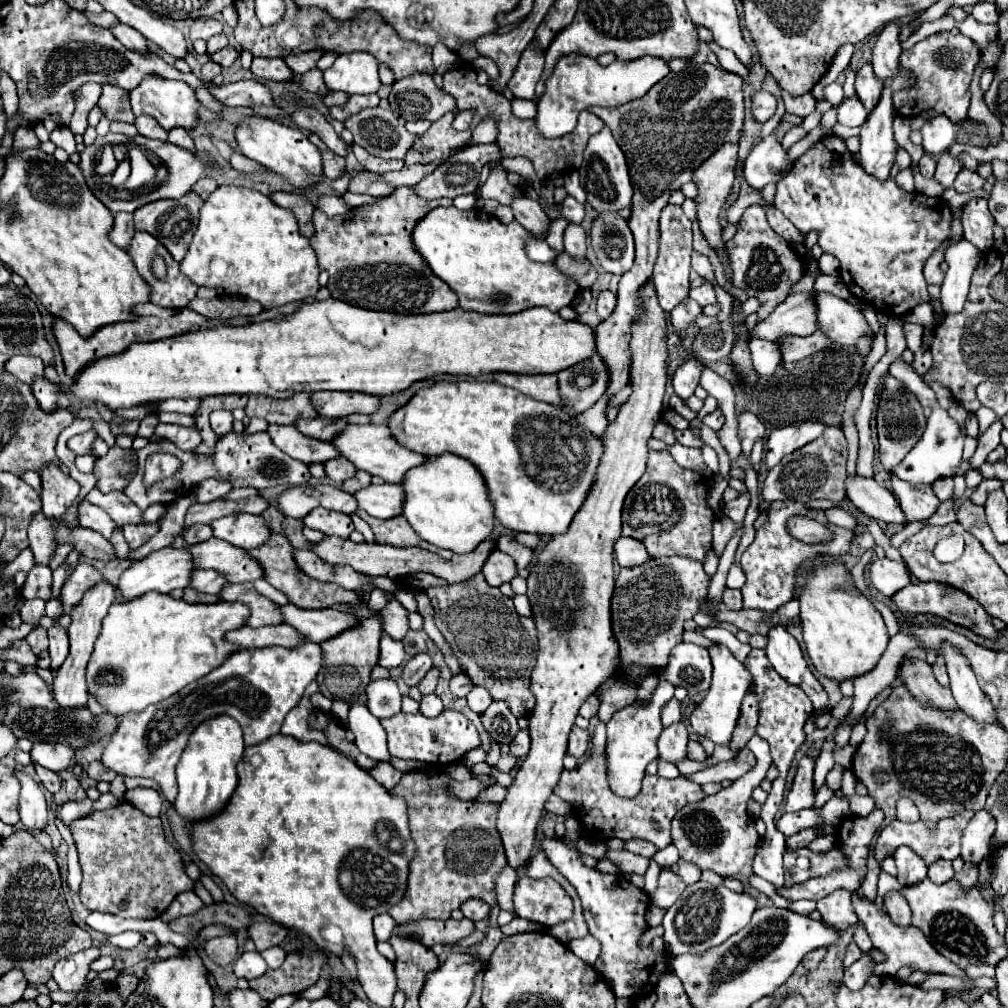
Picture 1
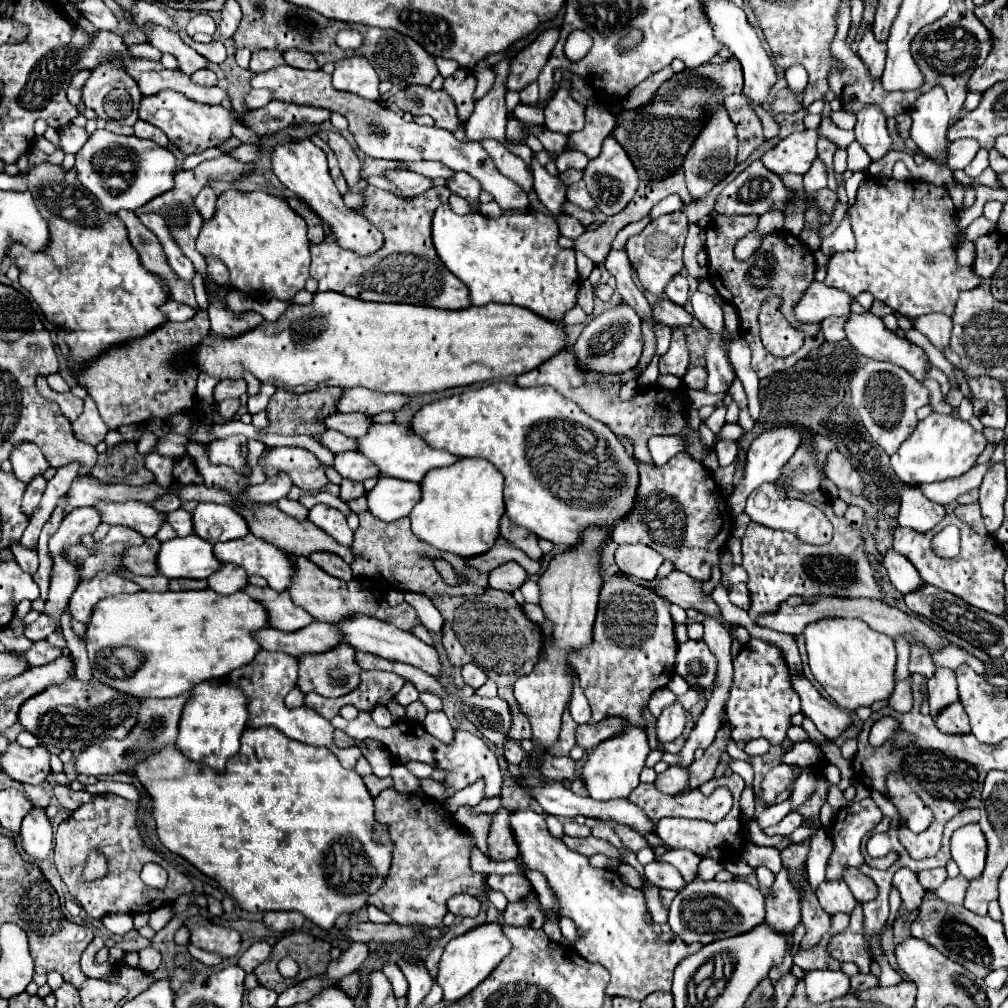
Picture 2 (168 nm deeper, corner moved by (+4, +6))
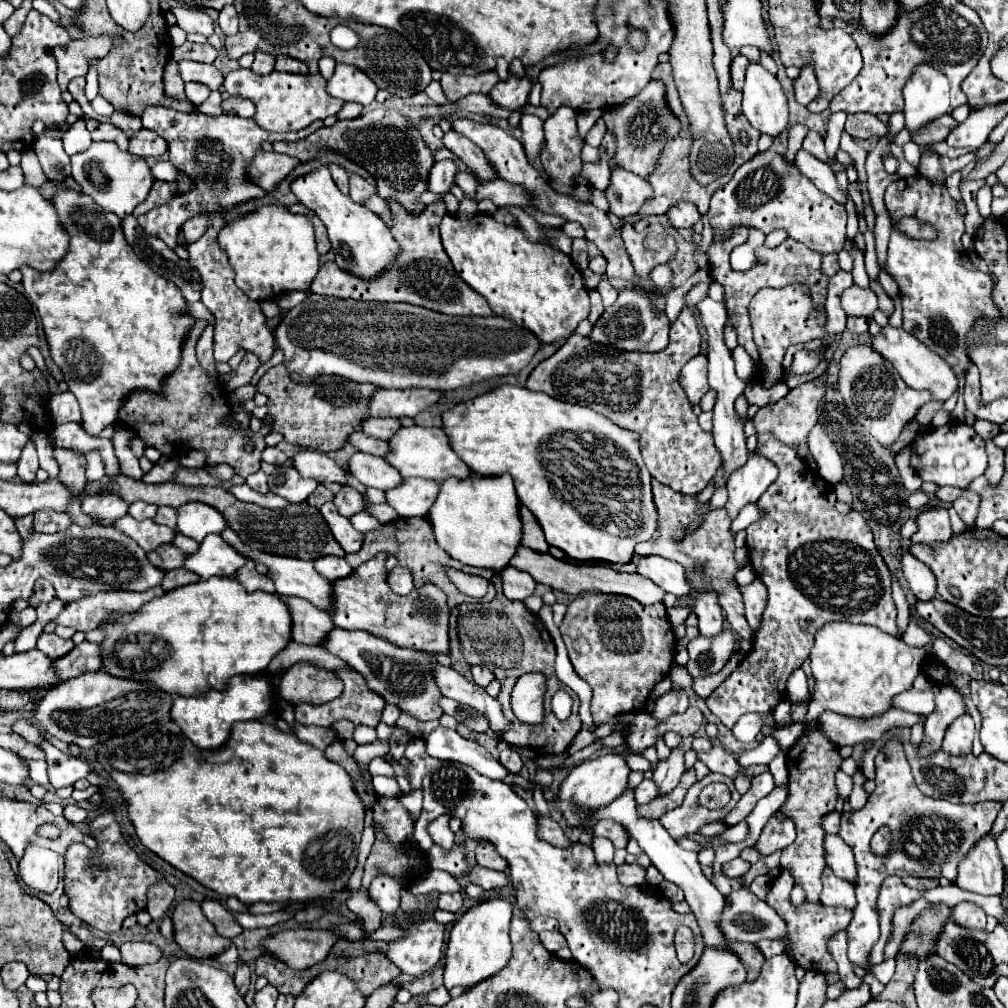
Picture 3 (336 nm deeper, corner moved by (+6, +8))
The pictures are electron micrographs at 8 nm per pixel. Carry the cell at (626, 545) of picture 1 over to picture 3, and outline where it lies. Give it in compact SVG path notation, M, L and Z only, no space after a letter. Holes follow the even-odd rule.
M643 556L643 558L639 558L637 574L653 580L665 592L671 592L679 598L685 598L685 596L691 594L687 582L685 582L683 566L679 562L665 560L663 556Z

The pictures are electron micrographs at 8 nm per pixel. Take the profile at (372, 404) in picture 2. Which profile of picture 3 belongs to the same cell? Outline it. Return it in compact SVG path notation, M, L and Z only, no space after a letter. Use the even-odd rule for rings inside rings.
M409 388L409 390L375 390L369 402L369 416L379 416L379 418L399 418L399 416L409 416L413 418L419 414L423 408L429 404L437 402L443 392L437 390L419 390L419 388Z

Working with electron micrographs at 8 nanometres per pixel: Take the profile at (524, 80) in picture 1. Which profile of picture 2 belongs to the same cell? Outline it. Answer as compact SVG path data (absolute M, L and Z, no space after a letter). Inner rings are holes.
M533 82L529 88L521 90L521 102L535 104L537 100L539 100L539 86L537 86L537 82Z

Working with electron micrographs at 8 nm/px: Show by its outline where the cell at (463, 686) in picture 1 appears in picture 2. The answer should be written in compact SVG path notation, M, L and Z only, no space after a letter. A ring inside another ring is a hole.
M465 664L465 666L461 668L461 672L463 672L463 680L465 680L467 684L471 684L473 688L479 688L479 686L483 686L483 684L487 682L485 672L483 672L481 668L477 668L475 664Z

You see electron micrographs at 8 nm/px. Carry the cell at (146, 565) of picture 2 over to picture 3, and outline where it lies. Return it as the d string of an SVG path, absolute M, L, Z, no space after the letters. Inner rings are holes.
M173 544L161 546L159 550L153 550L151 554L147 554L147 558L151 560L153 566L157 566L159 570L167 572L171 568L179 568L183 562L183 552L179 548L175 548Z

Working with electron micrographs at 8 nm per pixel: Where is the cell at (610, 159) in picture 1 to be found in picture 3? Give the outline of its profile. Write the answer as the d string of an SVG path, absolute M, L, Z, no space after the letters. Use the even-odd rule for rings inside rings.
M623 166L611 168L611 182L605 190L605 198L609 202L609 212L617 218L637 214L639 206L653 196L653 190L645 178L623 170Z

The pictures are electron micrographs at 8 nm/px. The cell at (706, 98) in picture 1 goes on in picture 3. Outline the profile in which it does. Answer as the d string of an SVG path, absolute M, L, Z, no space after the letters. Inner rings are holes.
M735 56L731 60L731 82L733 82L735 90L741 90L743 88L745 68L747 68L747 58L745 56Z

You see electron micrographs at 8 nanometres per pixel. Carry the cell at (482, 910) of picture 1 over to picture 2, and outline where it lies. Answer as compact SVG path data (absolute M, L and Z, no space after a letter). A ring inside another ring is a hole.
M461 894L461 896L453 896L447 900L447 908L449 912L453 912L455 916L477 916L479 914L479 900L475 896L469 894Z

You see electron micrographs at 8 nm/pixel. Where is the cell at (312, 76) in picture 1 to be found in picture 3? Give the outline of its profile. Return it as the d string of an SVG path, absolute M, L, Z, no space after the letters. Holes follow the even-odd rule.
M239 68L225 76L223 84L227 94L237 94L243 98L249 98L255 102L255 120L265 130L301 130L309 126L317 118L327 118L331 114L337 114L343 106L337 98L331 98L327 94L327 80L321 74L283 74L283 72L271 72L267 76L259 76L251 70Z

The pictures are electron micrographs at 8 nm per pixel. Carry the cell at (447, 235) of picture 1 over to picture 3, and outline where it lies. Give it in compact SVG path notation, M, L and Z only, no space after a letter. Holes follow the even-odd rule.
M445 214L439 228L443 248L455 272L487 300L495 314L503 314L535 332L543 344L567 338L587 318L591 304L583 276L561 250L531 242L519 226L497 222L487 214L475 214L473 218Z

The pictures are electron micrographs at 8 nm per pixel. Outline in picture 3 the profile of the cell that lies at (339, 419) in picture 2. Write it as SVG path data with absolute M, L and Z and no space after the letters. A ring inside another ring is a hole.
M367 418L361 422L361 428L365 434L371 434L373 438L389 440L401 428L401 424L397 418Z

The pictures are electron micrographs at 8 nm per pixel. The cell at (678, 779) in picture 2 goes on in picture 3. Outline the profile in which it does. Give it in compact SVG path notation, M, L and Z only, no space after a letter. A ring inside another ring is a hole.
M645 778L637 788L635 788L635 800L637 804L645 804L651 802L653 798L659 796L659 786L655 786L653 778Z

